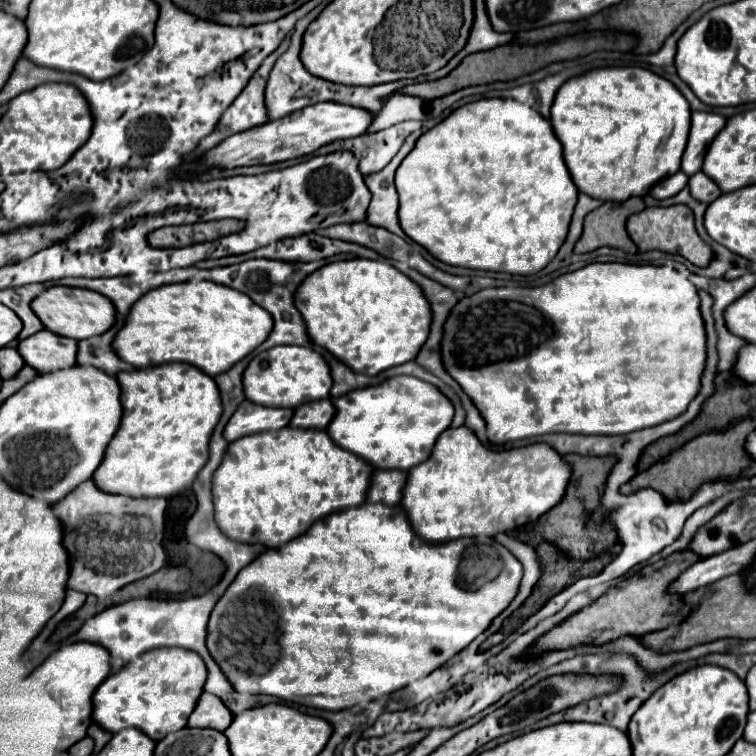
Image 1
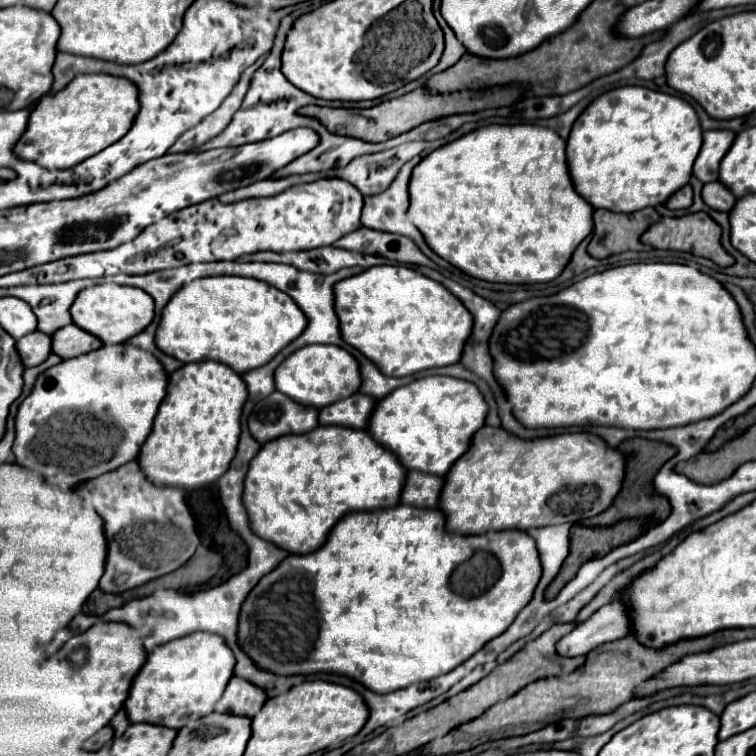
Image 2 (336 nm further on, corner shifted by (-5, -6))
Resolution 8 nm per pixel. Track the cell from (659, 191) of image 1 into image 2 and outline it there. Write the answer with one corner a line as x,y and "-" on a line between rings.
683,186
681,190
677,190
669,200
667,200
667,208
669,210
681,210
681,208
689,208
693,204
693,190
691,186

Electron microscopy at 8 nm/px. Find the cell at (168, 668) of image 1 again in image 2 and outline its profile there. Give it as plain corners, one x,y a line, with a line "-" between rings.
189,634
187,638
157,646
133,680
129,698
125,700
127,716
131,722
149,722
179,730
213,712
215,702
233,676
233,668
235,656
217,634

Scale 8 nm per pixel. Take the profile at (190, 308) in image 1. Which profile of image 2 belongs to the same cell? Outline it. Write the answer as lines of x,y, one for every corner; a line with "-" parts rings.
211,276
183,284
163,308
157,346
183,362
215,360
245,374
273,360
305,328
303,310
275,286
243,276

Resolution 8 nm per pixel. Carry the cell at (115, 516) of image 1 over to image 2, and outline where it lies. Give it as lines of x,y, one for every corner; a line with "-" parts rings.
137,460
93,478
77,486
77,490
105,520
109,554
105,574
99,582
99,588
105,592
125,592
165,576
183,566
199,546
195,522
185,504
185,490
153,484
145,478

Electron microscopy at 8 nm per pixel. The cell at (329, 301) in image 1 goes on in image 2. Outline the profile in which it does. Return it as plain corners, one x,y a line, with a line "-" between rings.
373,266
365,272
335,284
335,310
341,322
343,340
363,352
387,376
411,376
427,368
459,362
463,346
471,336
471,312
443,284
407,266

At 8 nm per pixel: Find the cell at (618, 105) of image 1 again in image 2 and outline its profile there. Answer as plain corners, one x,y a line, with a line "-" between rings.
623,86
607,92
591,104
573,124
567,138
567,166
575,190
593,208
611,212
637,212
647,206
665,204
675,190
683,188
691,178
693,162
701,148
701,124
689,102
679,96
653,92
641,86

